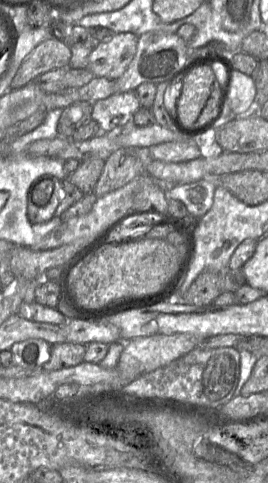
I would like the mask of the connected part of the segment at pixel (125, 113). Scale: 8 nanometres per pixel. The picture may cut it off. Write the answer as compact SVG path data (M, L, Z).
M136 91L114 93L93 104L92 119L99 124L101 133L107 133L131 122L140 107Z

